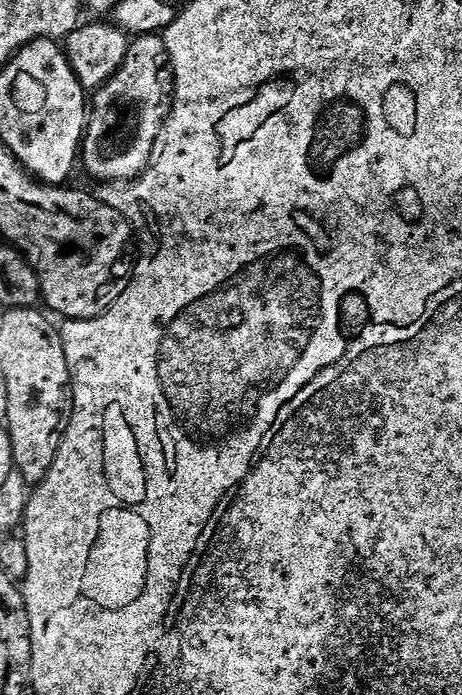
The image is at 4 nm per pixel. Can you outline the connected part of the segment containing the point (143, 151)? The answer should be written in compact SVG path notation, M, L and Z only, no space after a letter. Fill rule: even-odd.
M163 35L155 36L138 36L135 37L128 45L128 53L122 62L122 66L113 75L107 77L112 88L118 90L126 90L126 92L134 92L140 100L144 100L146 104L142 104L142 124L140 124L140 134L134 142L134 148L130 150L128 156L116 156L110 162L104 160L104 150L102 156L98 158L98 138L104 138L106 130L114 124L114 104L110 104L112 100L100 100L95 95L90 100L90 111L88 113L88 127L84 130L84 143L82 148L90 148L90 150L82 150L82 162L94 162L92 166L82 166L83 171L89 177L98 174L98 182L115 182L117 180L133 181L137 176L144 173L144 169L152 162L152 154L156 150L157 143L160 138L158 126L164 124L156 124L162 114L166 114L166 110L172 110L172 106L166 106L166 96L176 95L176 76L172 72L172 59L166 50L166 42ZM160 108L160 116L150 116L150 112Z

